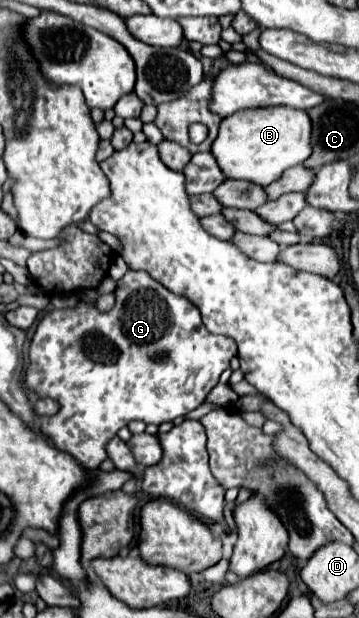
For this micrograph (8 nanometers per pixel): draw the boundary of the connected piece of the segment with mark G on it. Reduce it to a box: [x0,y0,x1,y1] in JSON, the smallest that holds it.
[25,270,235,470]

